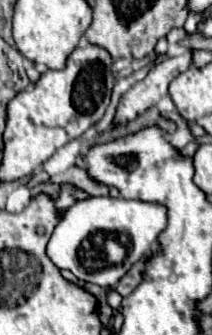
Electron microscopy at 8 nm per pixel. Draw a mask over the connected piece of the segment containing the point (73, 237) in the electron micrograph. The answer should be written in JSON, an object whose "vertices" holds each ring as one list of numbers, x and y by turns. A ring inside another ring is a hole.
{"vertices":[[90,197,86,201,76,201,72,207,66,209,62,221,56,225,50,243,48,243,48,257,56,263,60,269,70,269,80,281,96,283,104,289,114,289,116,283,126,275,126,271,142,259,146,251,152,249,156,243,158,233,166,227,166,211,164,207,156,203,144,203,144,201,126,201,126,199,112,199,112,197],[94,231,110,231,118,239,118,243,126,249,126,257,122,263,102,265,96,267,96,253,92,245,88,245,88,261,82,257,84,243,94,235]]}

